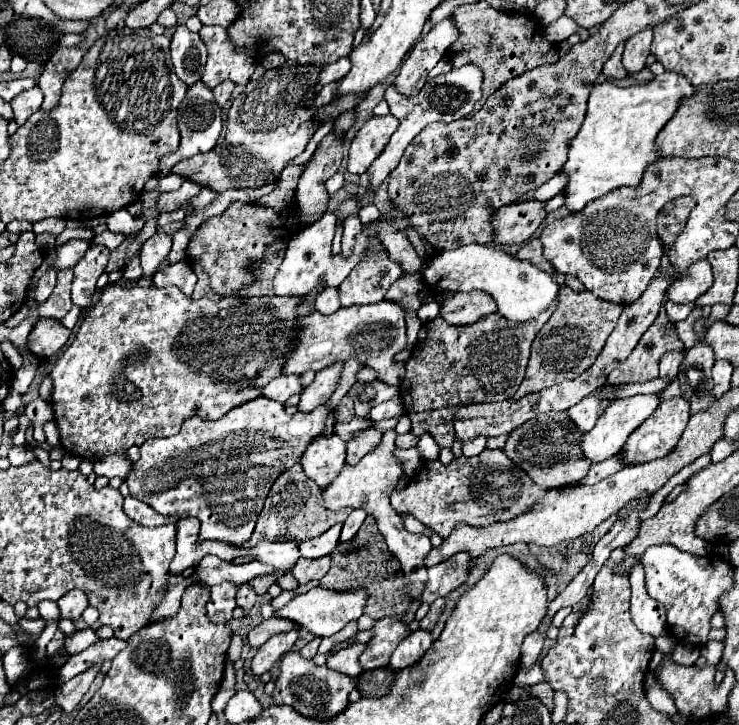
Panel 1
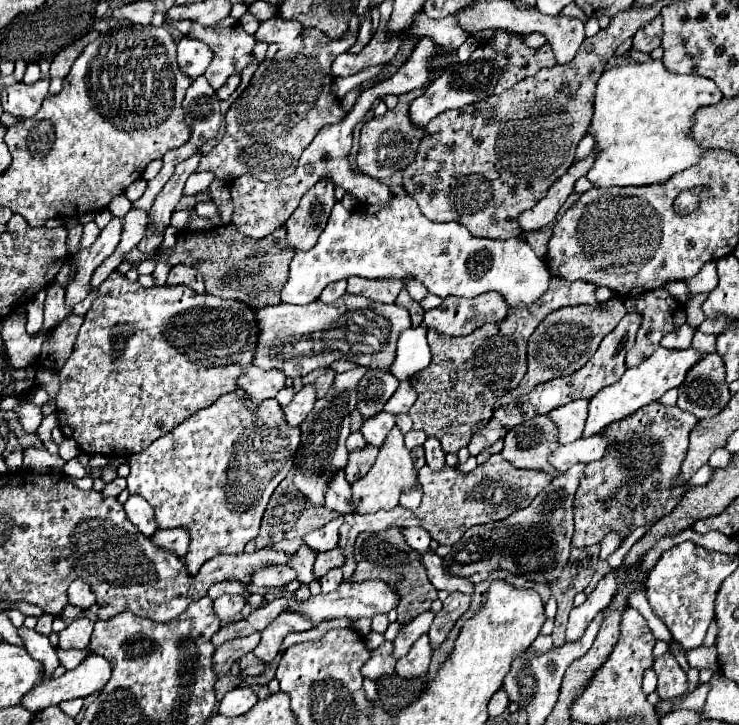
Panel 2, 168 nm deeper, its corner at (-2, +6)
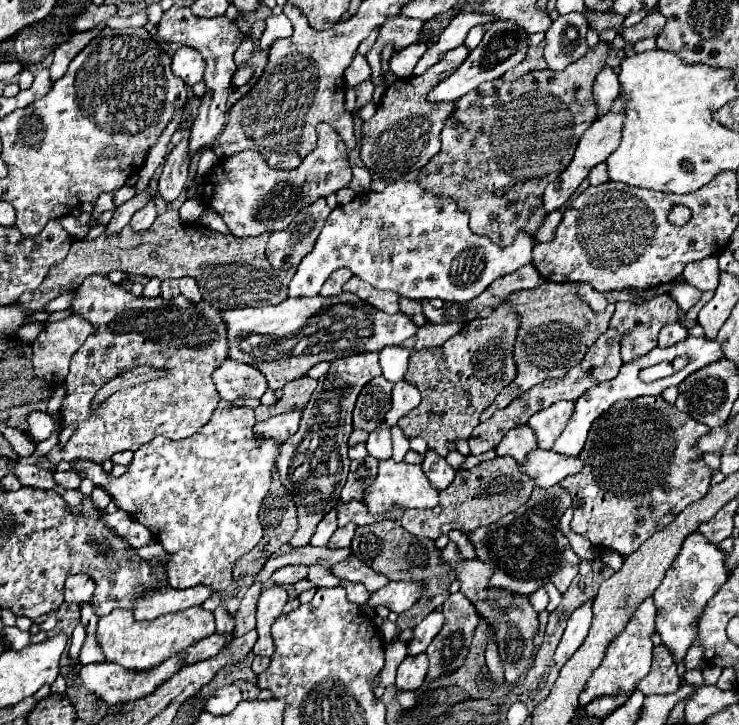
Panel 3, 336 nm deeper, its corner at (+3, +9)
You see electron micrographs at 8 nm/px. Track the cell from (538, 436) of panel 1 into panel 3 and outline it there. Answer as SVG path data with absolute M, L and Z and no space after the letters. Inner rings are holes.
M524 424L524 426L510 430L502 438L502 442L496 446L496 454L498 456L512 456L518 464L524 464L528 452L532 452L534 448L538 448L536 432L528 424Z

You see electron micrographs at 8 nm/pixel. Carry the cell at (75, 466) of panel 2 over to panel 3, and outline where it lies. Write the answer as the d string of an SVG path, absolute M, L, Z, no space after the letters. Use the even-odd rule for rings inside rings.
M220 400L212 418L192 436L184 440L168 440L156 436L142 448L134 452L128 472L120 478L104 474L98 464L86 460L74 460L96 486L106 488L120 510L132 514L140 524L144 524L164 550L170 554L168 562L168 582L172 588L190 588L198 584L208 584L216 592L222 592L232 582L232 568L236 560L254 548L262 540L262 524L258 520L260 504L270 490L272 470L276 468L276 458L280 456L282 444L272 438L260 438L254 434L254 422L250 420L250 408L234 406Z

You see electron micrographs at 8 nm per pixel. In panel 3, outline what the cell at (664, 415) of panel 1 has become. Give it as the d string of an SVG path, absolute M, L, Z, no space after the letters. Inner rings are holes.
M642 396L612 406L590 428L586 446L580 452L584 468L560 482L572 494L572 532L588 538L594 546L616 550L622 556L638 550L658 528L664 528L678 512L706 494L712 472L700 458L702 454L694 448L696 438L706 432L708 426L692 420L688 414L674 408L674 404L666 404L662 396Z

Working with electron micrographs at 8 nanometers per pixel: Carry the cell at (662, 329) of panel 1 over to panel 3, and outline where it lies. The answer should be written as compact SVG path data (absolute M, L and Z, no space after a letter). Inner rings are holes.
M658 294L652 300L644 302L644 304L632 304L632 302L618 302L616 304L616 312L610 320L610 326L616 328L622 334L622 342L620 342L620 354L624 362L632 362L638 360L640 356L648 354L648 350L658 346L658 332L662 326L672 324L672 322L680 322L684 312L680 312L678 304L668 296L668 294Z

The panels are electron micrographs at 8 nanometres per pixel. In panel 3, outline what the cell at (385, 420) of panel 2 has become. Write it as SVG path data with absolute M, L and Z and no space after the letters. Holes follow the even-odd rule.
M384 422L376 430L370 432L366 442L368 454L374 458L390 458L392 456L392 442L390 442L390 426Z

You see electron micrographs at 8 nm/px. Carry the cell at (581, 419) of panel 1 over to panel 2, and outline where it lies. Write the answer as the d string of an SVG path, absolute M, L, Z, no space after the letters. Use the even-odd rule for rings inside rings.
M587 399L581 401L571 401L563 407L557 407L553 411L549 411L549 419L553 419L553 423L557 425L557 441L559 445L567 445L575 439L579 439L579 435L583 433L583 425L587 419Z

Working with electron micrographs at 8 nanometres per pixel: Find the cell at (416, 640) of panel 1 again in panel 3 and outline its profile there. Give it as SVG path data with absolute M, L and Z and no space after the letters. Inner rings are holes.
M424 652L418 656L406 656L396 670L396 688L400 690L420 688L424 682L426 670L428 670L428 658Z

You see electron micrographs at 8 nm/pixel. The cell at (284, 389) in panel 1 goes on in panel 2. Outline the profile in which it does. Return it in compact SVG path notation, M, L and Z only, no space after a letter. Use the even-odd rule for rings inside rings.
M247 367L243 373L241 373L241 379L237 379L237 387L241 391L245 391L245 395L255 401L255 403L261 403L265 399L271 399L277 395L279 389L285 387L285 375L277 369L271 369L271 371L265 371L261 367Z

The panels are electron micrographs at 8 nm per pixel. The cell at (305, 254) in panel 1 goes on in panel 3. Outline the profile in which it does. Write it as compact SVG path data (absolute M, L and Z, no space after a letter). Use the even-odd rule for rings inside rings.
M396 180L388 184L384 192L366 192L360 196L360 200L356 196L350 204L336 206L330 212L314 250L302 258L290 282L288 296L316 296L332 272L338 268L348 268L354 276L362 278L374 288L392 290L412 300L442 298L444 302L468 302L480 296L496 278L514 274L522 266L532 264L532 246L534 240L526 232L520 232L510 246L502 248L492 244L488 238L478 236L468 228L468 214L460 212L454 202L430 196L416 182Z

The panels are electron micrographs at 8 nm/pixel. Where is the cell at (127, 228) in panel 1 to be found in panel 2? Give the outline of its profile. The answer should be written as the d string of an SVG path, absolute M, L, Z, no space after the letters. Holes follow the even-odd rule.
M117 195L113 203L109 203L109 209L113 215L127 215L127 211L131 209L131 201L125 195Z

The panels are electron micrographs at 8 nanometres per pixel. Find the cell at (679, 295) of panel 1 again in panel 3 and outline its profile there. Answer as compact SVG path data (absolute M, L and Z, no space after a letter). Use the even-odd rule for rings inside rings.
M708 256L696 264L688 264L682 276L688 284L704 292L704 290L714 290L718 286L718 274L720 274L720 268L718 268L716 256Z

